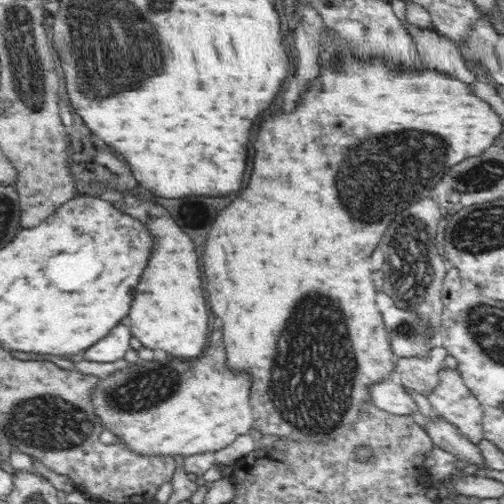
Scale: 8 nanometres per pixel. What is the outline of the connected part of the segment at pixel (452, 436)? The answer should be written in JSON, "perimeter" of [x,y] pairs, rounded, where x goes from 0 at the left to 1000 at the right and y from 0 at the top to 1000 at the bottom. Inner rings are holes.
{"perimeter":[[[859,819],[853,827],[841,827],[839,833],[839,847],[865,887],[903,901],[911,913],[944,919],[952,931],[962,929],[948,883],[913,861],[905,843]]]}

